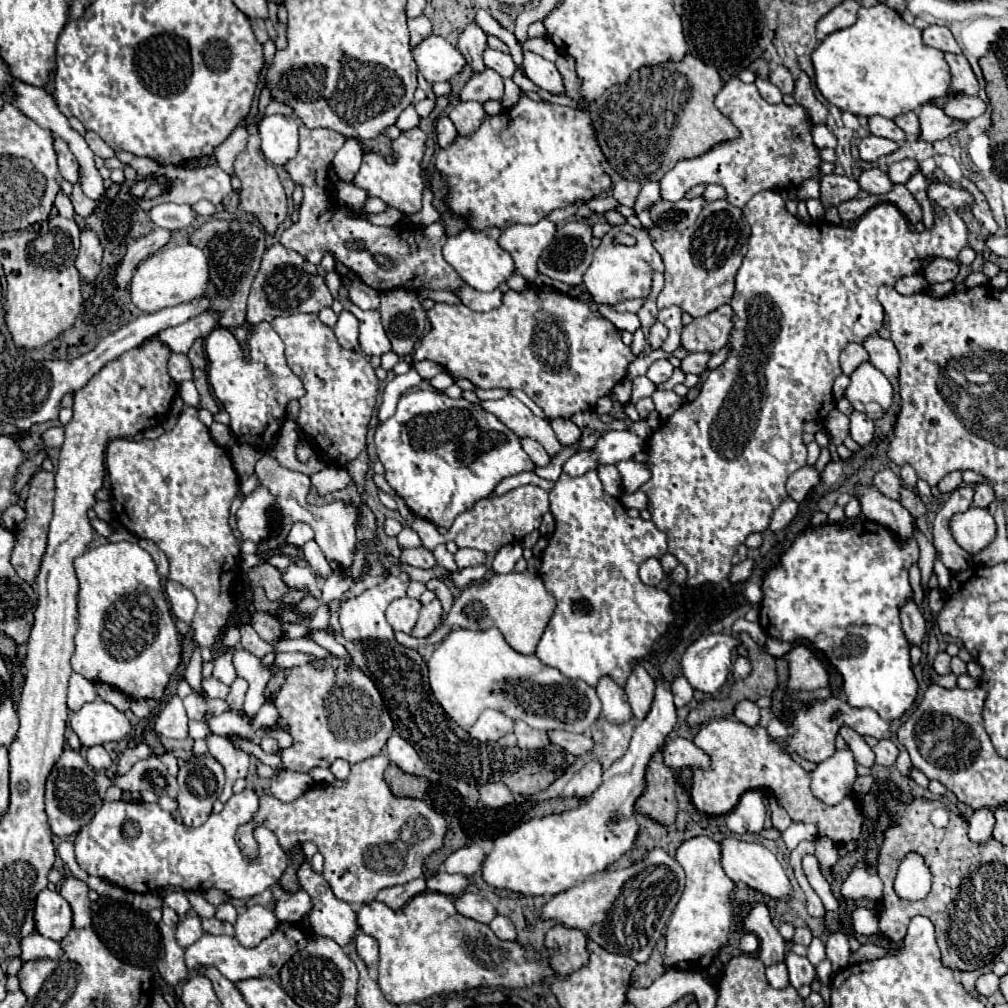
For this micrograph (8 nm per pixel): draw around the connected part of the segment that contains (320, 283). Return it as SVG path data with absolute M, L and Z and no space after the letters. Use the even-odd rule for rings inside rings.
M274 244L262 256L260 270L252 282L248 310L246 310L246 324L250 326L250 332L254 332L254 326L258 322L272 322L276 316L288 316L298 312L318 314L322 308L330 304L332 304L332 294L324 284L324 280L318 276L316 266L300 258L300 254L296 254L294 250L288 250L282 244ZM268 296L272 296L272 304Z

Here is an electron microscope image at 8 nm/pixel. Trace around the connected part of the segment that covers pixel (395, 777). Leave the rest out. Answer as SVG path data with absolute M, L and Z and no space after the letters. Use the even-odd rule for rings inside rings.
M390 764L384 772L384 780L388 782L390 790L396 796L412 796L412 798L422 798L428 788L428 780L422 776L412 776L402 772L396 764Z

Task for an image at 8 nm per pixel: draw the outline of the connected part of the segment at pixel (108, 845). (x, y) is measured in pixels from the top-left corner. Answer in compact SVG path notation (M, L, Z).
M246 788L242 794L234 794L220 814L212 812L202 826L186 828L184 824L176 824L172 814L158 804L106 800L92 820L76 832L76 862L88 874L100 876L130 892L158 892L166 886L190 892L218 888L230 898L246 900L274 886L288 864L284 848L268 828L256 830L260 846L256 860L248 862L240 854L234 834L240 824L252 818L256 806L258 796Z

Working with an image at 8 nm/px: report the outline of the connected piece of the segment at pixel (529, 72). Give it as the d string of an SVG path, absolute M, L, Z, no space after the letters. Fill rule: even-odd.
M524 52L524 62L522 62L524 74L542 90L550 92L550 94L564 94L564 86L562 86L562 78L556 70L556 66L548 60L544 60L542 56L534 54L534 52Z

